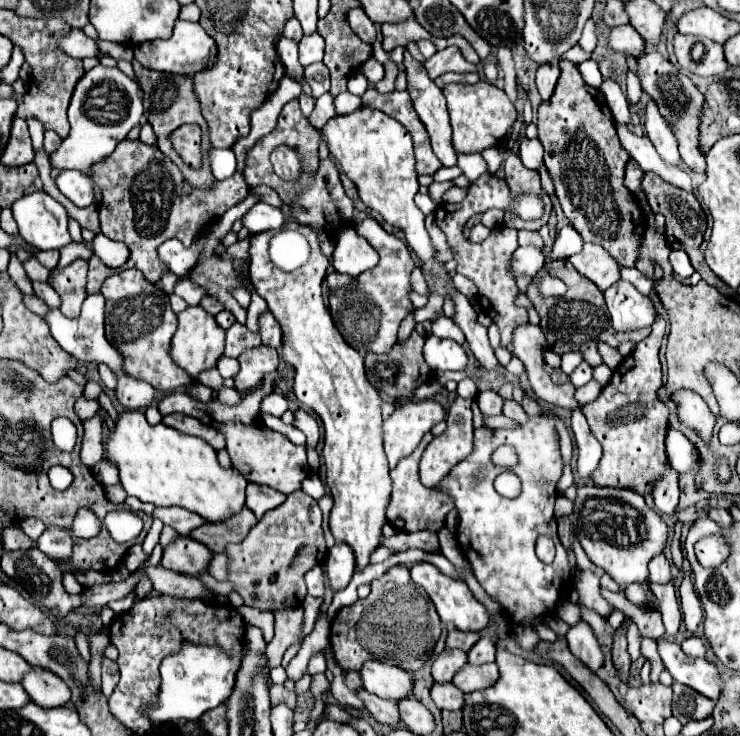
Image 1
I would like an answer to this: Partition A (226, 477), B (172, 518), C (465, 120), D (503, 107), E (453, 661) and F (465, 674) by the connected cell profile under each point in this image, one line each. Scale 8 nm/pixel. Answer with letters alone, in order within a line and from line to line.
A
B
C D
E
F

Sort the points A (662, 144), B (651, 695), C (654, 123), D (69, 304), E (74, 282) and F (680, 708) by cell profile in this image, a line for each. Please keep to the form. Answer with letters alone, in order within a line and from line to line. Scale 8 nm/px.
A C
B
D E
F

